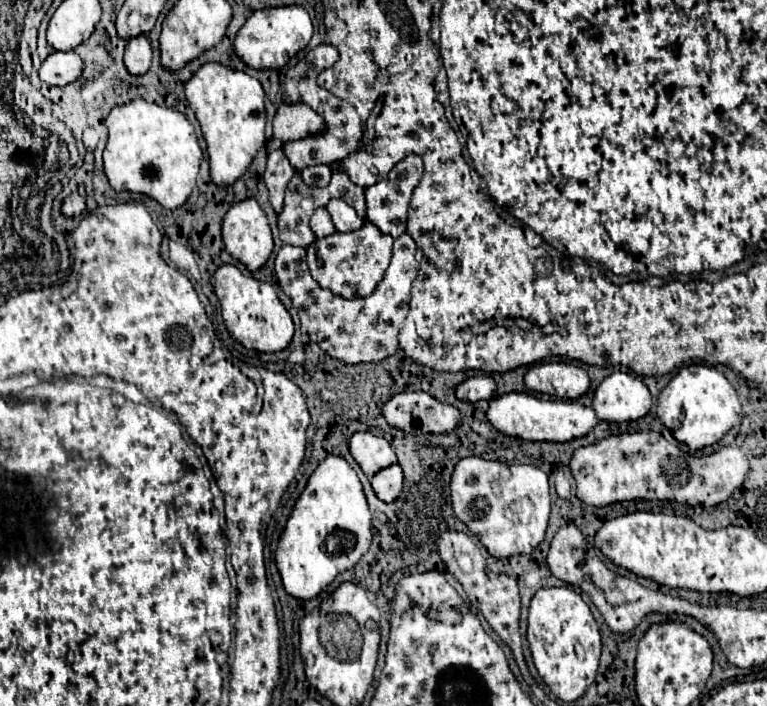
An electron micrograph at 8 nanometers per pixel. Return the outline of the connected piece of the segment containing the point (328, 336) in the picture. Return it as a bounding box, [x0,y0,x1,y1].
[275,233,417,363]

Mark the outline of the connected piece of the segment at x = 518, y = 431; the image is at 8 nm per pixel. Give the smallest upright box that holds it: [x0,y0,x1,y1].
[487,393,597,443]

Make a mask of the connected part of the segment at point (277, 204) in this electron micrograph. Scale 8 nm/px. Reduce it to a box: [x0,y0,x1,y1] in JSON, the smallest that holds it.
[263,149,295,213]

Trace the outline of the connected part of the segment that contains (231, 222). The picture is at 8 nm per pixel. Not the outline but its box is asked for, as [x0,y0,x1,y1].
[223,199,273,271]

